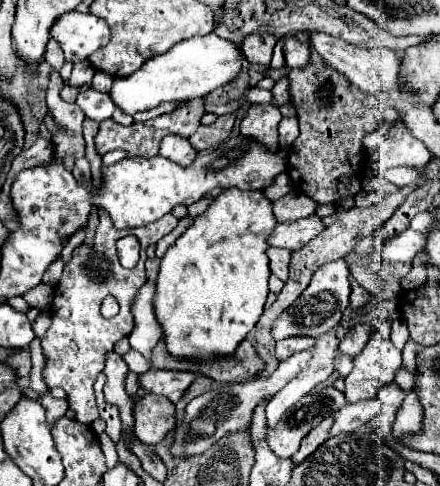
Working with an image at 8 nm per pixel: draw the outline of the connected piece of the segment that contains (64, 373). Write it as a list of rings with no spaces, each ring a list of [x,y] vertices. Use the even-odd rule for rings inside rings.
[[[105,210],[99,211],[99,227],[95,232],[94,246],[88,248],[88,246],[80,246],[74,250],[74,256],[72,260],[68,262],[68,266],[64,268],[64,274],[58,282],[58,286],[54,288],[54,300],[52,300],[52,308],[50,308],[50,316],[52,316],[52,326],[48,328],[48,332],[44,334],[42,338],[42,350],[44,354],[48,356],[48,366],[44,370],[44,382],[48,388],[56,388],[60,386],[64,392],[66,392],[66,398],[70,400],[70,408],[76,412],[76,420],[90,426],[96,418],[100,418],[98,414],[98,406],[96,406],[96,400],[94,400],[94,382],[96,382],[96,376],[98,372],[104,369],[105,355],[107,352],[112,351],[114,344],[122,338],[128,337],[128,334],[132,332],[132,326],[134,326],[134,318],[132,318],[132,312],[130,312],[130,302],[134,298],[134,294],[138,292],[138,288],[146,282],[146,274],[144,274],[144,262],[146,262],[146,248],[150,244],[156,244],[162,236],[166,236],[168,232],[172,232],[176,228],[178,220],[172,216],[172,214],[166,214],[164,218],[160,218],[158,222],[152,222],[148,226],[142,226],[142,228],[130,228],[130,230],[116,230],[108,218],[108,214]],[[124,236],[136,236],[142,244],[142,252],[140,252],[140,262],[134,266],[134,268],[122,268],[120,262],[118,262],[118,254],[116,254],[116,240],[124,238]],[[106,296],[114,296],[120,304],[120,312],[112,318],[112,320],[106,320],[100,316],[100,304]]]

